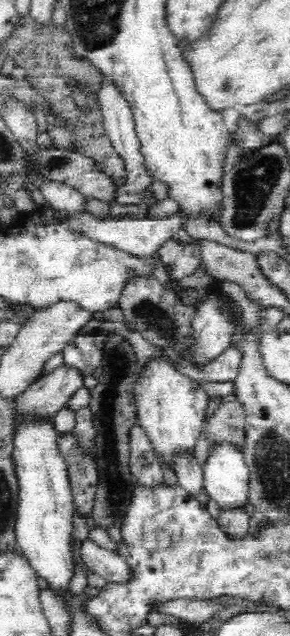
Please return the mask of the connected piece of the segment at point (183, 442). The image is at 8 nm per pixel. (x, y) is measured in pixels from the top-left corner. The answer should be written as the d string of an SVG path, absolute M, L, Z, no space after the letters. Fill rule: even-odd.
M163 352L161 357L149 359L149 365L145 365L141 373L138 371L132 394L138 424L150 438L158 458L172 467L171 459L178 450L195 449L207 419L205 409L211 398L201 384L193 382L171 365L176 359L174 356Z

